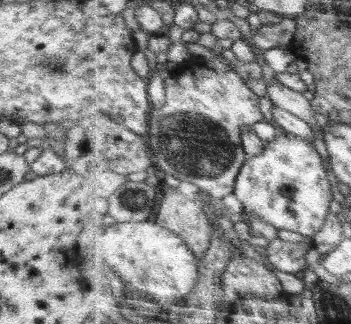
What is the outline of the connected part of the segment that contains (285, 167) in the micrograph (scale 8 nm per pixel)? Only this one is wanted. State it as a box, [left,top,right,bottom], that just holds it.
[234,128,335,240]

